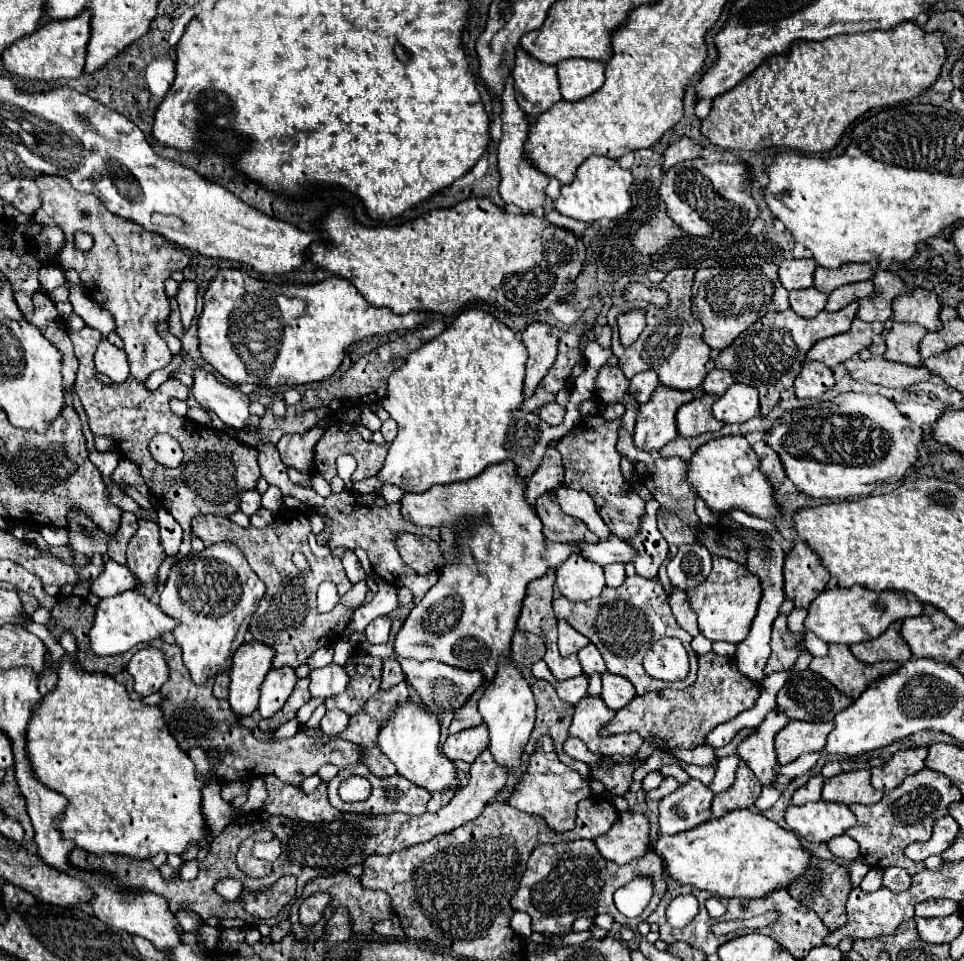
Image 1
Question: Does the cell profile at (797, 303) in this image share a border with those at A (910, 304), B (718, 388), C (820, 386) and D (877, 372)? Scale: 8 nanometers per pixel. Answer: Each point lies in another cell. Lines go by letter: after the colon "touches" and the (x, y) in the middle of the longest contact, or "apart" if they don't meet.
A: apart
B: apart
C: apart
D: apart

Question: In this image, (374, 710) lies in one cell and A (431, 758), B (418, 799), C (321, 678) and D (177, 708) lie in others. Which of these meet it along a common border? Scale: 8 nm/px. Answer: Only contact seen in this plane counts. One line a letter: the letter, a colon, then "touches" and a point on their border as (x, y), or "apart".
A: touches (381, 728)
B: touches (375, 774)
C: apart
D: touches (355, 745)

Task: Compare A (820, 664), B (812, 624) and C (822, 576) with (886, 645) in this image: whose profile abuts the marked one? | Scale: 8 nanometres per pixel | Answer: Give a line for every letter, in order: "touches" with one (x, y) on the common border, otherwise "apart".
A: touches (873, 662)
B: touches (877, 636)
C: apart

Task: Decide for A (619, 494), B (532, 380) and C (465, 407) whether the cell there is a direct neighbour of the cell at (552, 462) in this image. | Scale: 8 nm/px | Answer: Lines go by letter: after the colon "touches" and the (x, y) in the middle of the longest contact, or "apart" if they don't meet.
A: touches (562, 463)
B: apart
C: touches (542, 461)

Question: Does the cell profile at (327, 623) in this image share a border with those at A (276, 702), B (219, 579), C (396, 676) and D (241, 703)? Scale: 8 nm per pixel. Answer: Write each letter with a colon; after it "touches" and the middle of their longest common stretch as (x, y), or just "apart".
A: touches (285, 666)
B: touches (258, 578)
C: apart
D: touches (271, 647)

